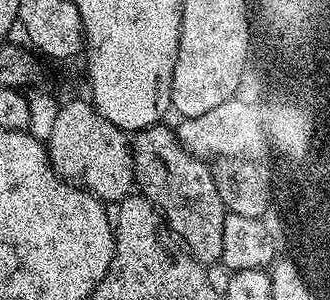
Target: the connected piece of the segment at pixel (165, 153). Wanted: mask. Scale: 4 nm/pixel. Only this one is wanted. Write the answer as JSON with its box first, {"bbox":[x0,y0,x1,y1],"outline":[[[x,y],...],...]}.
{"bbox":[134,126,229,265],"outline":[[[163,126],[147,127],[134,136],[138,190],[161,212],[168,228],[194,258],[204,265],[218,264],[223,257],[225,217],[229,214],[223,206],[220,184],[206,163],[183,148],[178,134]]]}

